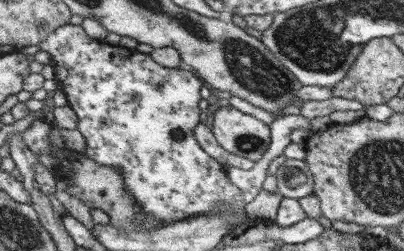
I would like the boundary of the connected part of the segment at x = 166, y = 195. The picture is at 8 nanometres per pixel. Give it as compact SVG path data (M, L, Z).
M65 23L59 25L50 32L45 40L39 43L40 50L47 52L50 56L50 66L54 69L54 80L56 86L64 94L66 104L71 107L71 110L76 114L77 122L76 129L83 135L86 142L86 149L83 154L87 155L92 161L98 162L100 165L110 166L117 169L121 178L123 178L123 186L127 190L127 196L131 196L131 200L135 202L137 208L141 210L139 215L135 215L134 221L139 222L145 218L157 218L160 221L181 221L187 218L197 218L197 216L211 216L211 214L231 214L233 216L232 228L235 226L242 227L247 220L240 222L240 217L246 217L244 212L243 195L241 191L229 182L225 171L215 159L211 158L194 139L193 133L196 124L199 123L199 88L203 82L199 77L191 73L191 69L186 67L180 68L165 68L159 66L147 53L139 53L134 49L127 49L119 45L110 45L100 39L92 39L84 33L84 30L79 25Z

